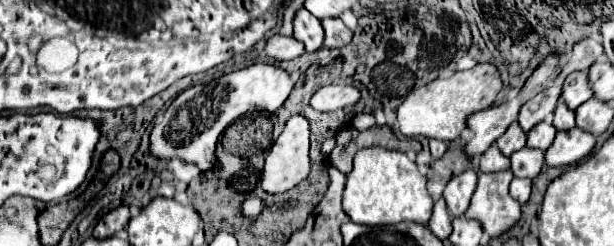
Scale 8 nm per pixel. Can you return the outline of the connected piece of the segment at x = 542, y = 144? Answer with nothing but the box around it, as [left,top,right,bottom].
[527,121,557,151]

